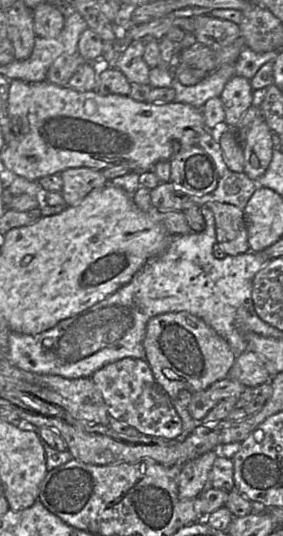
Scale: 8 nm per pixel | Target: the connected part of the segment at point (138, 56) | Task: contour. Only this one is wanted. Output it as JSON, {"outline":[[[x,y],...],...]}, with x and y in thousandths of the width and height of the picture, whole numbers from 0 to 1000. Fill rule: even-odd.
{"outline":[[[470,76],[459,80],[406,114],[396,123],[424,131],[449,146],[459,157],[527,157],[530,131],[509,112],[516,80],[505,76]]]}

